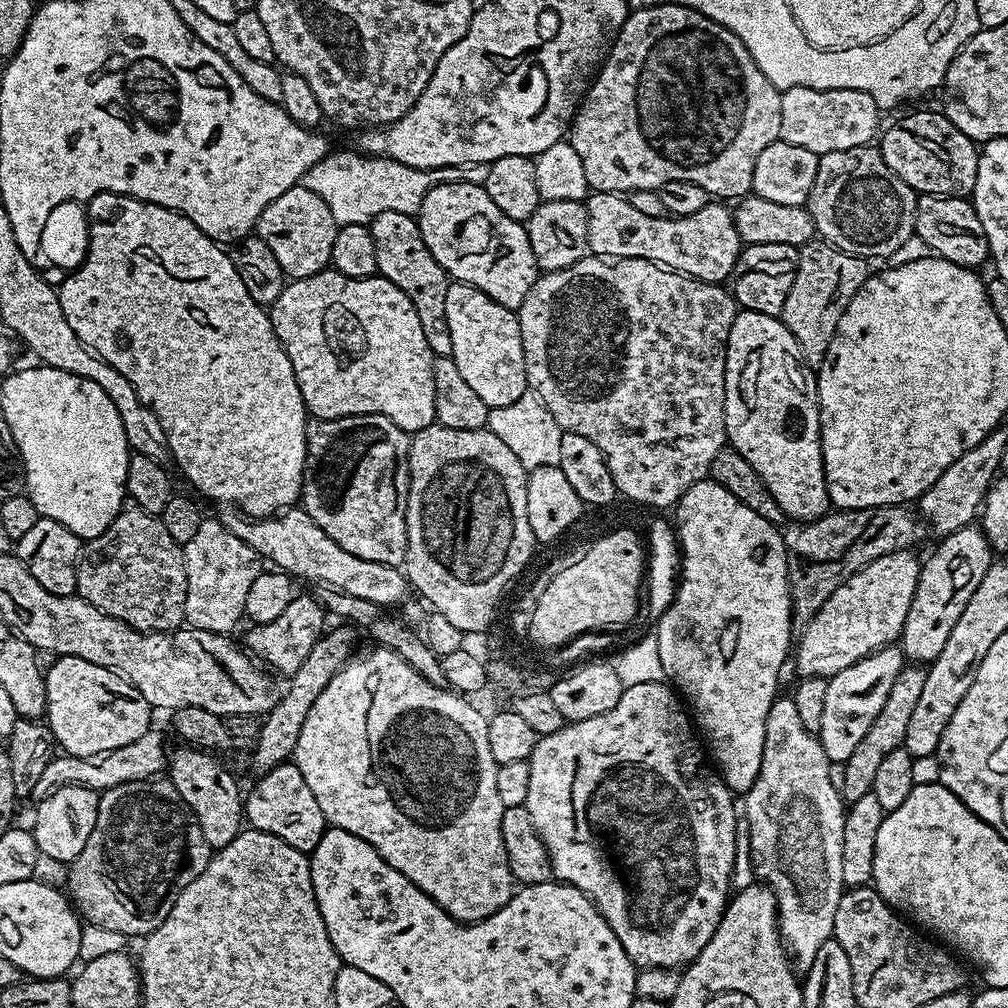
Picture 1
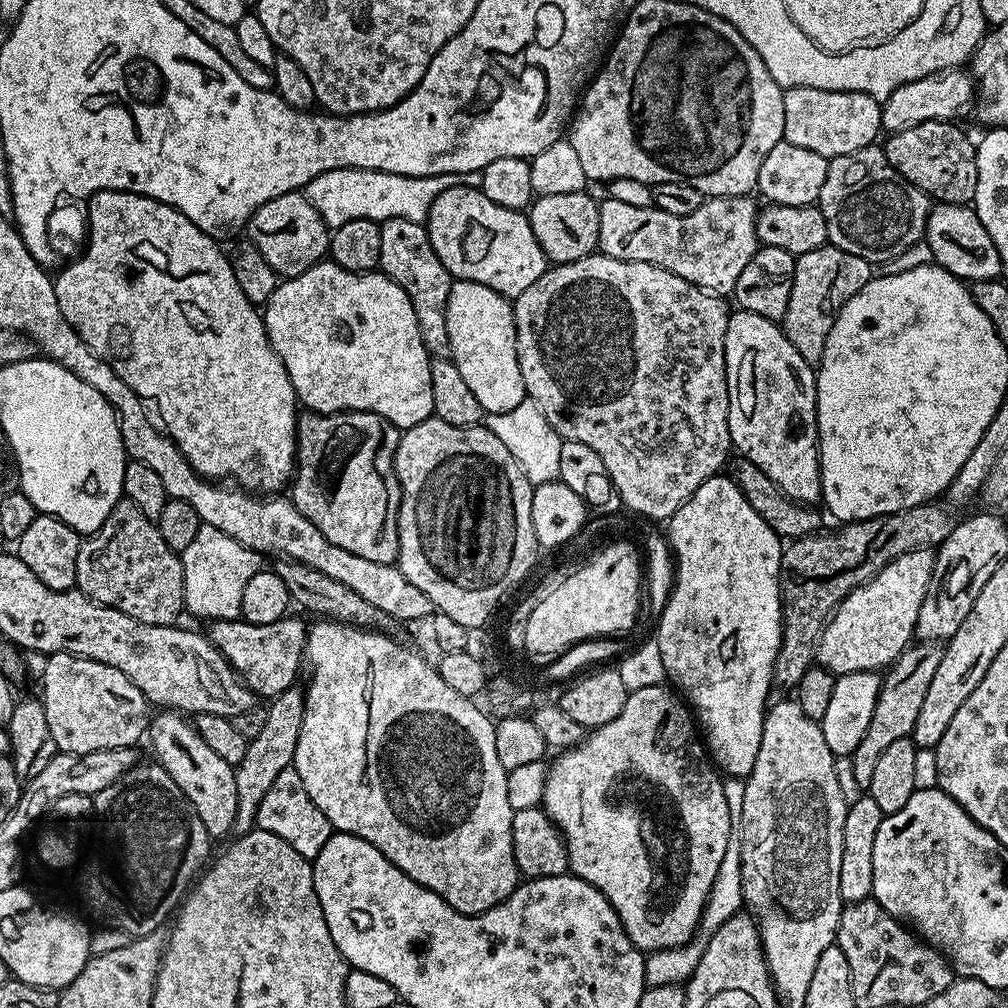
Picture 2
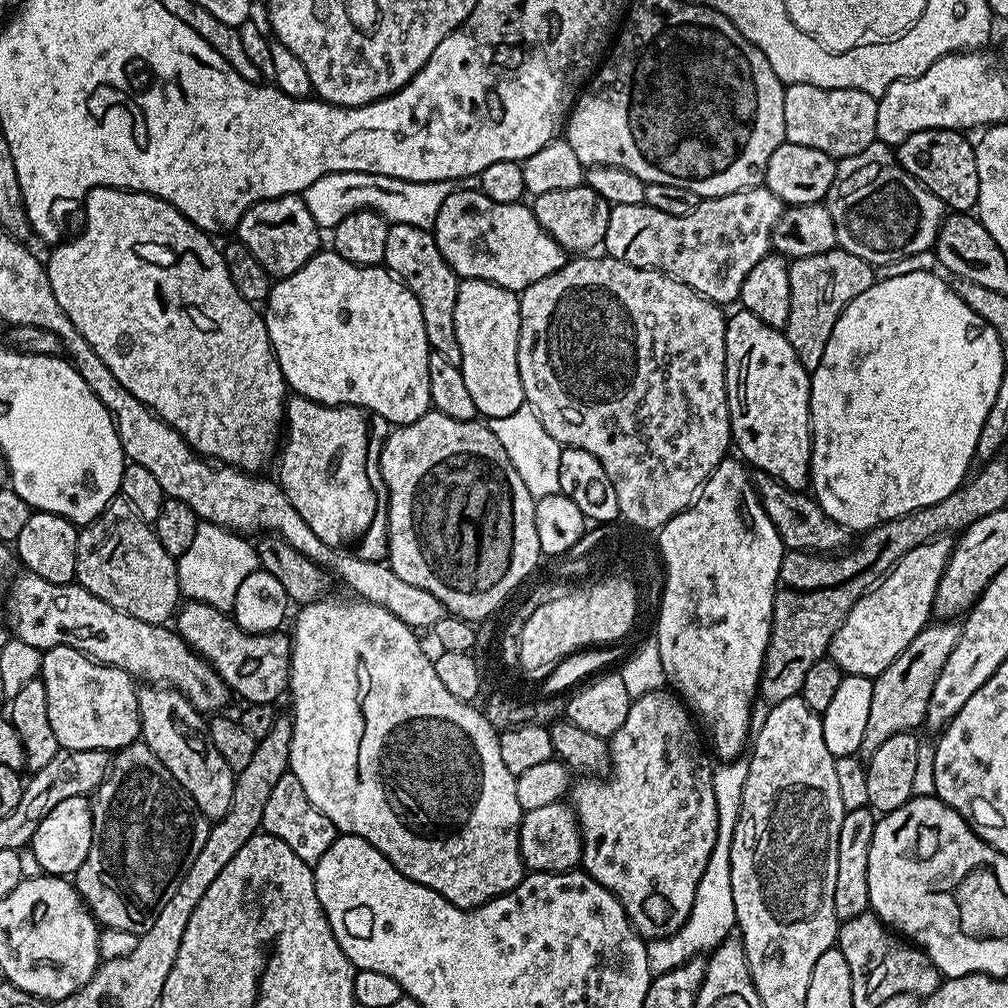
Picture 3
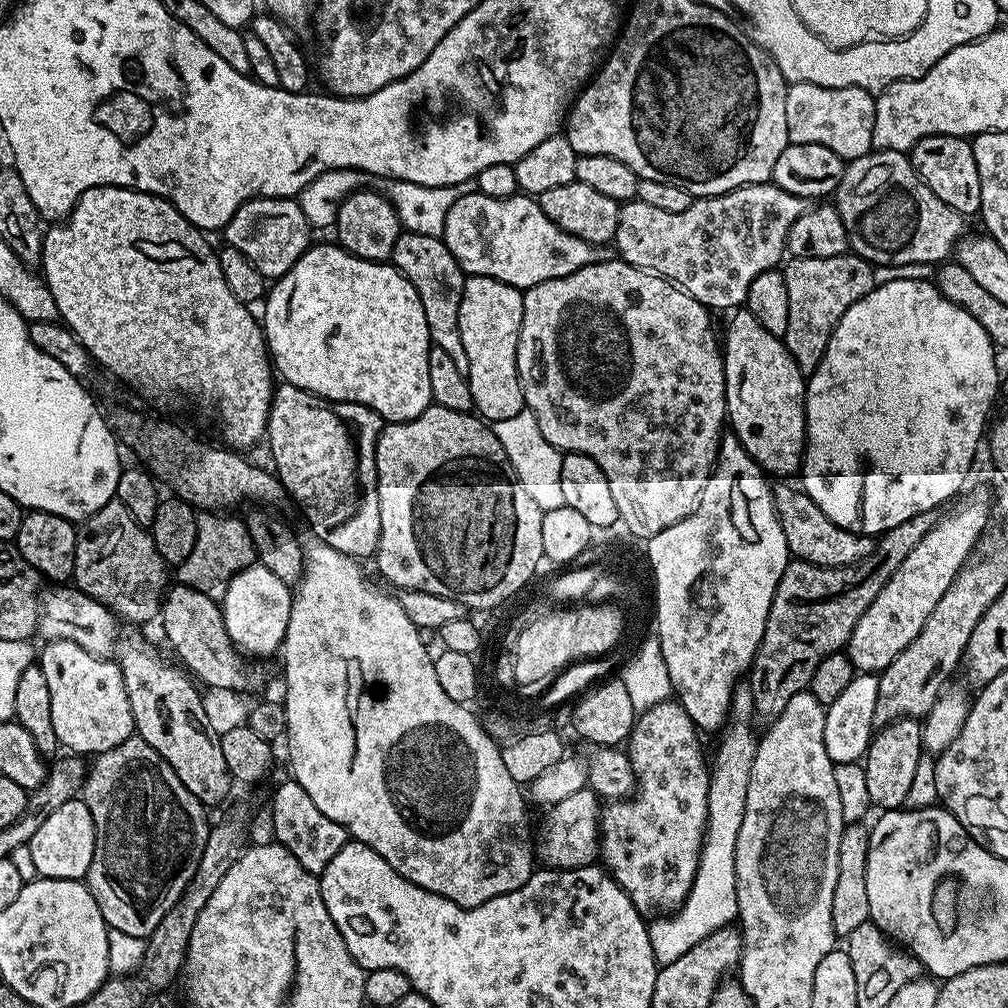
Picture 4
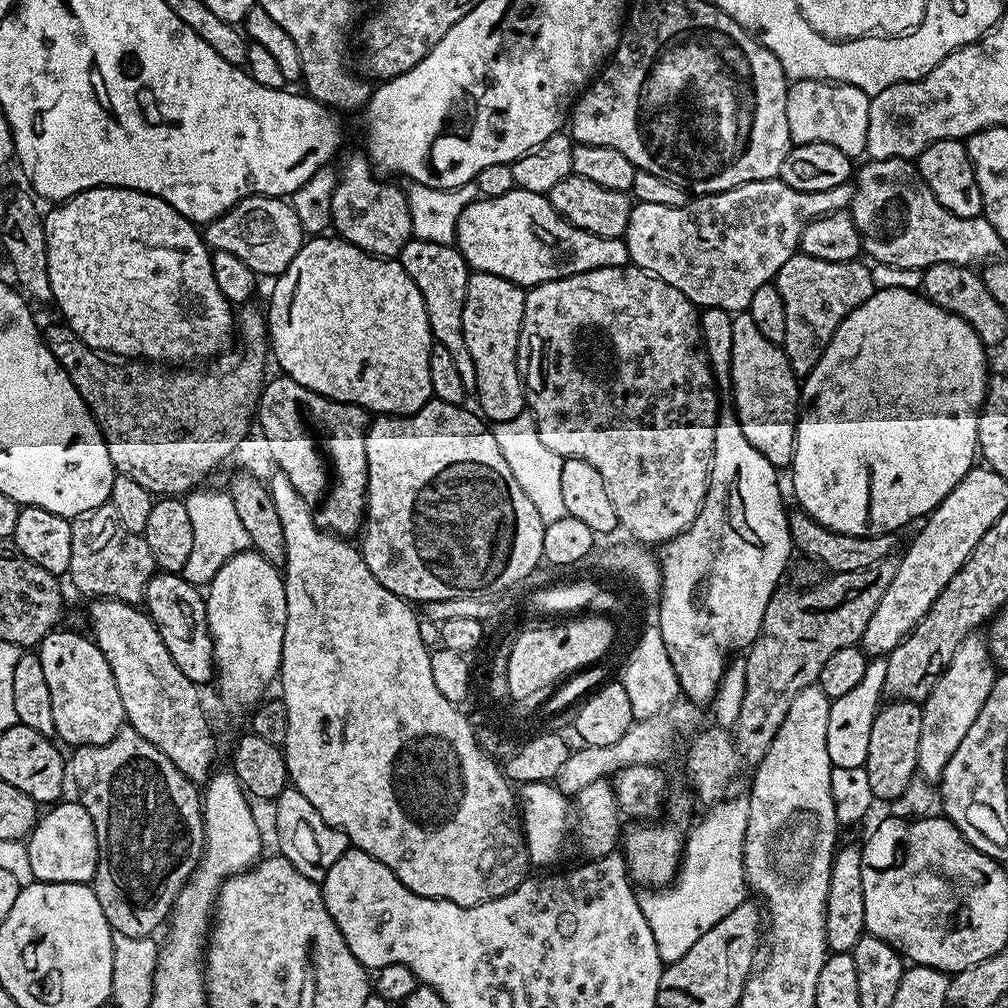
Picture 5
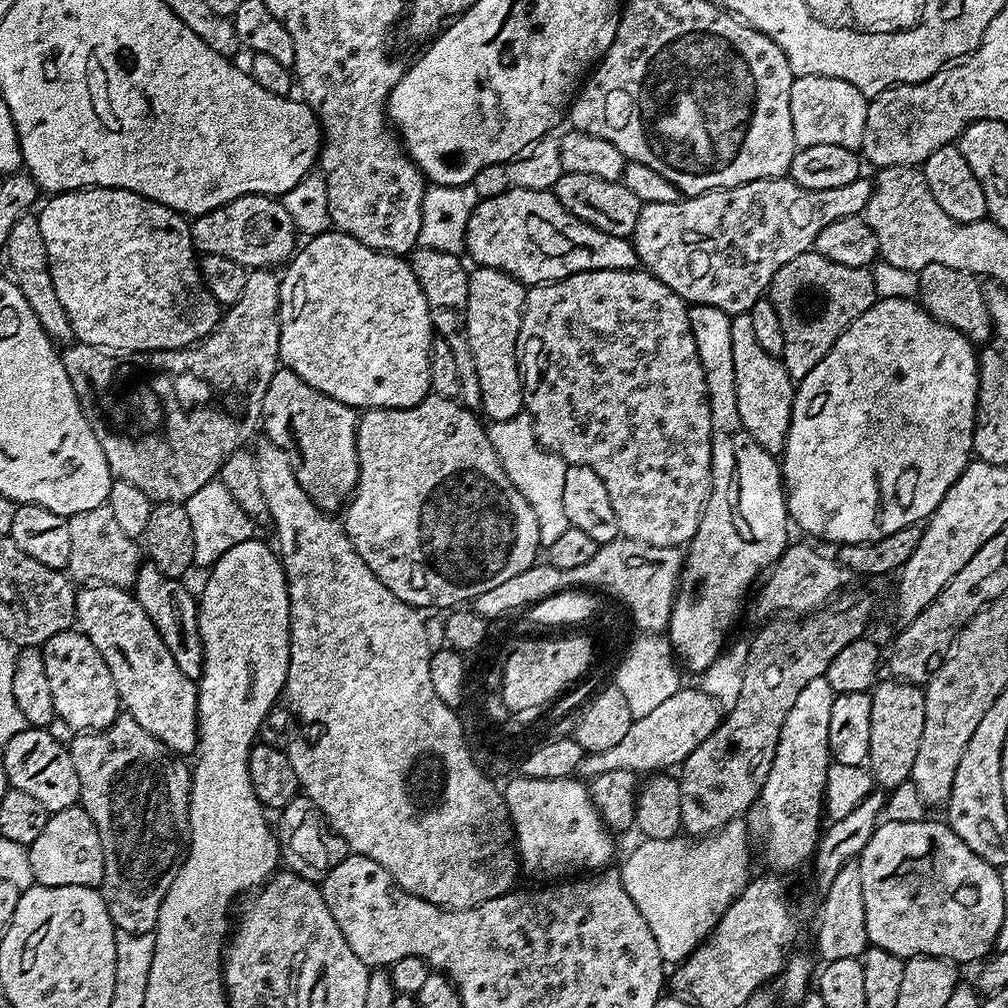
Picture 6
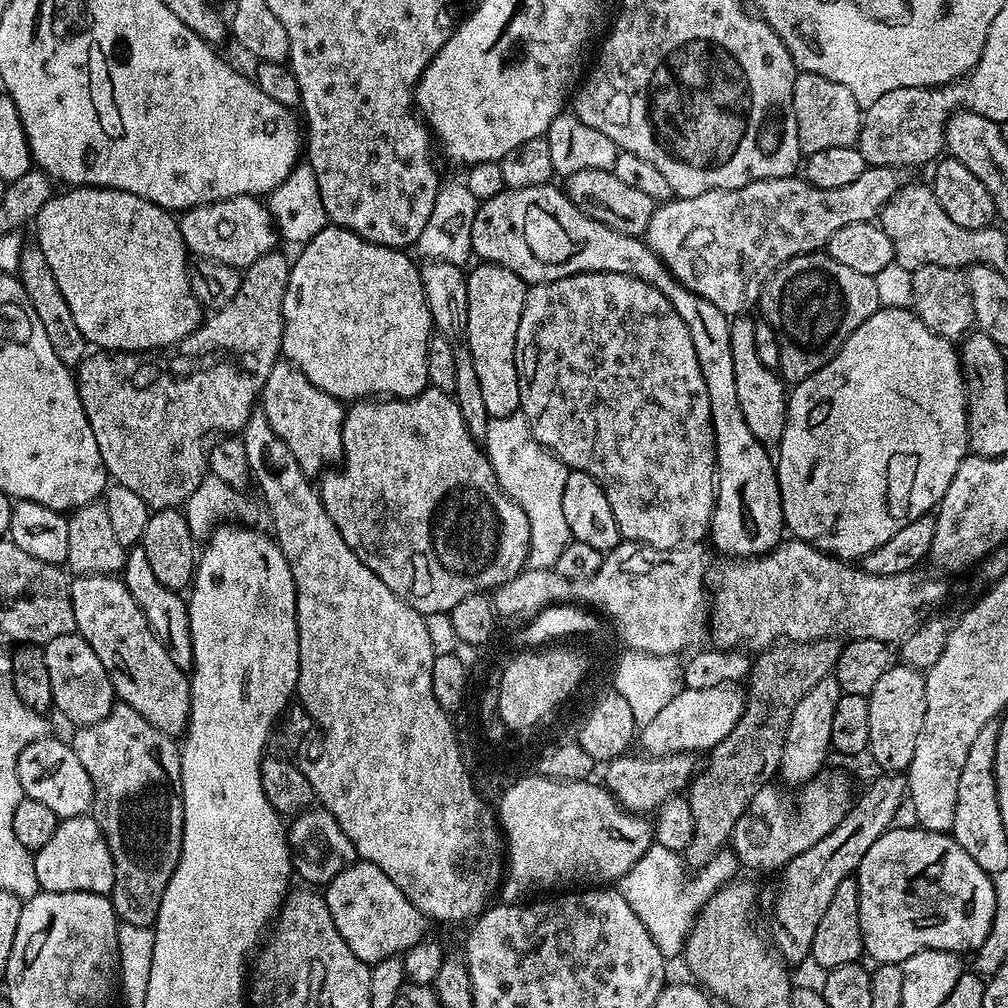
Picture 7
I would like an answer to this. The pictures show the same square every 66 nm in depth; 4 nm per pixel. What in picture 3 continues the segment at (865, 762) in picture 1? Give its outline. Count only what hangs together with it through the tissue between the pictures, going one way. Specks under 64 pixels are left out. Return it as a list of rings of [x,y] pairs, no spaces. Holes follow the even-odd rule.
[[[956,622],[929,623],[914,642],[910,642],[906,650],[902,650],[902,654],[898,654],[898,658],[872,680],[870,715],[866,718],[866,731],[862,733],[861,757],[872,756],[874,750],[878,750],[882,742],[894,738],[894,734],[916,732],[924,724],[930,694],[934,694],[934,684],[938,682],[938,674],[942,674],[942,666],[946,666],[946,658],[950,658],[950,650],[954,650],[958,642],[960,629],[961,625]]]

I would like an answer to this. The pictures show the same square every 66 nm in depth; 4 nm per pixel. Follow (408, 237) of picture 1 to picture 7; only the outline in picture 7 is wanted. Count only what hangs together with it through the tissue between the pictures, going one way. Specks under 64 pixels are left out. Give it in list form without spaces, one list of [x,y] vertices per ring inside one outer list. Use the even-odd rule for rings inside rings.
[[[429,260],[419,265],[420,281],[426,298],[426,306],[432,315],[432,327],[439,335],[452,343],[454,350],[454,399],[458,410],[462,410],[462,422],[466,422],[466,430],[477,442],[486,438],[489,416],[482,399],[482,390],[478,386],[478,374],[474,374],[472,355],[465,343],[468,334],[468,278],[465,269],[458,264]]]

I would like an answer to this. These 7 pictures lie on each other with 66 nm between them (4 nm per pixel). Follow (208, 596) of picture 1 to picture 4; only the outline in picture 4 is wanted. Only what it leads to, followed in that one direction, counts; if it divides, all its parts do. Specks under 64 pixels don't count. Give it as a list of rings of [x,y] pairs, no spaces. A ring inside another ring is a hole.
[[[204,512],[199,517],[198,542],[194,542],[190,558],[186,558],[186,562],[178,565],[174,572],[175,579],[179,583],[213,598],[223,597],[230,581],[256,560],[254,542],[250,542],[250,534],[243,519],[231,520],[228,516],[231,515]]]

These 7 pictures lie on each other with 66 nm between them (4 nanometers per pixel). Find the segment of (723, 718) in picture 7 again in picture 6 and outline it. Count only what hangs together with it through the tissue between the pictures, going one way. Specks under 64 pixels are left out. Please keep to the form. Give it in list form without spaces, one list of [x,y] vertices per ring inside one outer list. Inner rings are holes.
[[[681,687],[680,691],[670,694],[666,702],[661,702],[646,718],[632,721],[622,742],[610,746],[610,750],[590,752],[580,763],[579,775],[584,778],[601,776],[610,770],[630,770],[637,774],[656,774],[661,770],[672,770],[684,760],[697,746],[702,746],[710,734],[720,725],[722,709],[715,700],[701,692],[699,687]]]

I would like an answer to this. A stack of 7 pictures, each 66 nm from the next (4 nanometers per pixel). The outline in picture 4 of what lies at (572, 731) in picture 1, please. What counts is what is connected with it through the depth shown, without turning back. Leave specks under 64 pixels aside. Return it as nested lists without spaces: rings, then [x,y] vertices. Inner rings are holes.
[[[675,699],[663,700],[658,702],[658,706],[650,706],[645,712],[639,713],[635,724],[632,725],[632,734],[626,741],[628,760],[631,762],[634,771],[636,771],[636,791],[632,793],[630,798],[609,803],[603,809],[600,818],[599,859],[606,871],[616,879],[618,886],[622,886],[622,890],[626,890],[630,902],[634,902],[636,909],[645,918],[663,918],[669,914],[679,912],[684,904],[684,899],[690,894],[692,883],[696,877],[700,851],[704,845],[704,827],[708,825],[708,778],[710,775],[710,764],[704,761],[704,748],[700,745],[700,739],[702,739],[702,736],[696,727],[696,723]]]

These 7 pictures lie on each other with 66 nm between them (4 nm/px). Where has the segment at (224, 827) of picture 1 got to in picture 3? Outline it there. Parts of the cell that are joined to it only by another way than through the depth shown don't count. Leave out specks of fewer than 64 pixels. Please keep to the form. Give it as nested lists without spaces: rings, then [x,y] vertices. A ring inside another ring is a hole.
[[[167,686],[141,687],[138,692],[138,706],[140,735],[144,745],[187,790],[205,820],[221,820],[226,810],[230,810],[230,797],[234,795],[236,778],[226,758],[218,754],[218,750],[206,735],[209,721],[205,713],[194,707],[181,692]]]

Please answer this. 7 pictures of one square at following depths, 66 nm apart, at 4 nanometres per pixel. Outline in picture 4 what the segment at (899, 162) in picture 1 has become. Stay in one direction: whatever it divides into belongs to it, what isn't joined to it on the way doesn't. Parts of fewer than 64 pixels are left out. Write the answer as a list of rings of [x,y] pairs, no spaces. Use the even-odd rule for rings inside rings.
[[[931,136],[922,138],[912,147],[910,159],[914,170],[934,190],[946,206],[965,218],[975,217],[982,202],[982,182],[978,178],[978,162],[974,162],[972,140],[962,136]]]

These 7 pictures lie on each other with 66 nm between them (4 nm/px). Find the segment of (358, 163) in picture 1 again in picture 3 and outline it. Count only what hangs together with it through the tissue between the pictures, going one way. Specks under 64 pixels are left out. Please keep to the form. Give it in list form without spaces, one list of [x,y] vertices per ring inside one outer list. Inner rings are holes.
[[[335,172],[318,178],[318,182],[304,189],[302,199],[306,202],[306,210],[310,210],[314,222],[322,230],[331,230],[346,218],[362,208],[370,208],[379,212],[389,225],[405,224],[419,228],[435,229],[438,210],[442,210],[442,202],[450,198],[458,190],[457,181],[439,180],[438,182],[410,182],[402,178],[390,178],[382,174],[366,174],[365,172]]]

